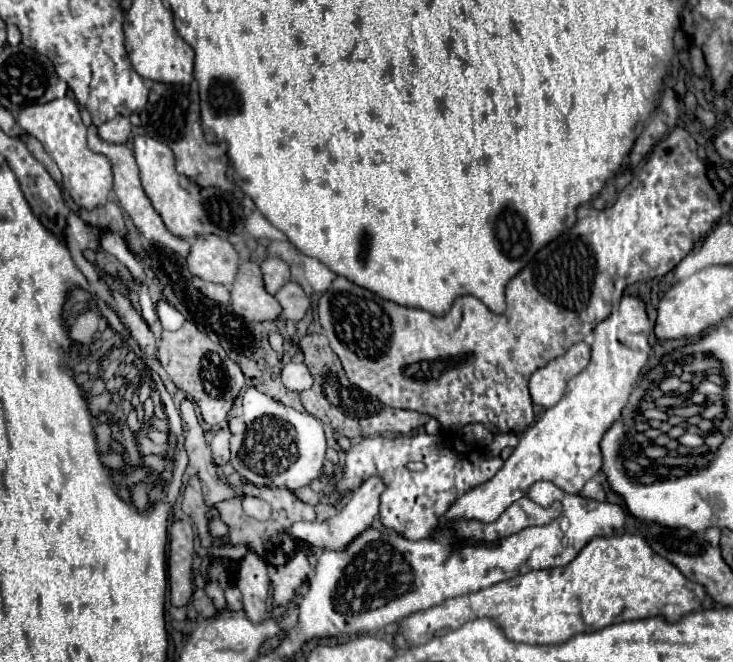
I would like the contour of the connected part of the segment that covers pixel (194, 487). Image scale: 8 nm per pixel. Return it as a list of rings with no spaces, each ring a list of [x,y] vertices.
[[[190,479],[186,485],[186,493],[184,493],[184,501],[182,501],[182,511],[186,515],[190,515],[198,527],[198,537],[202,541],[204,547],[210,547],[214,543],[214,537],[208,529],[208,511],[210,505],[206,505],[202,491],[200,491],[200,481],[198,479]]]

